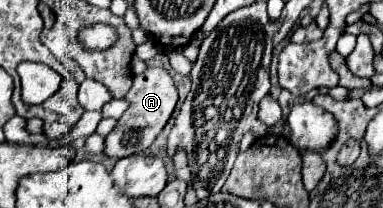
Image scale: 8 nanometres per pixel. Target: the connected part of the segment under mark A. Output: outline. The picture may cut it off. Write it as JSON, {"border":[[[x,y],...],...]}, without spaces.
{"border":[[[153,67],[141,75],[133,77],[133,87],[127,91],[125,101],[129,101],[129,109],[117,121],[117,127],[105,139],[105,155],[107,157],[129,157],[143,153],[163,131],[167,125],[175,105],[177,105],[177,87],[171,75],[165,69]]]}

